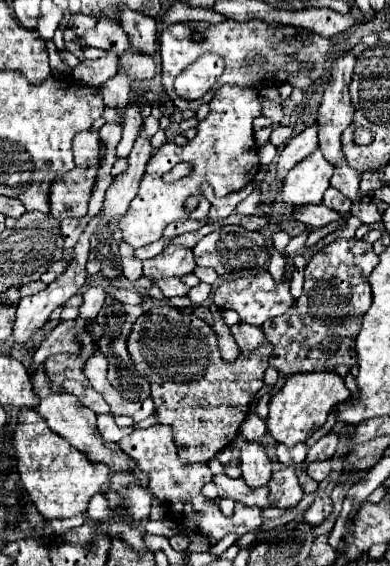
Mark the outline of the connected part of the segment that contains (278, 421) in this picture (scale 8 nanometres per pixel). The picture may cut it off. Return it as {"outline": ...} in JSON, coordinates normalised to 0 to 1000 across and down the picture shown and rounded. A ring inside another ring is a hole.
{"outline":[[[762,659],[736,666],[721,691],[710,691],[690,708],[690,733],[685,733],[685,761],[690,769],[736,786],[751,790],[762,783],[777,783],[808,758],[828,754],[838,730],[849,719],[879,712],[895,705],[895,687],[885,684],[879,670],[859,659]]]}

